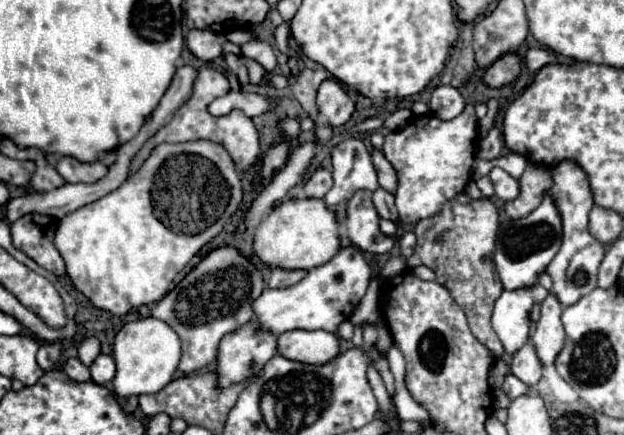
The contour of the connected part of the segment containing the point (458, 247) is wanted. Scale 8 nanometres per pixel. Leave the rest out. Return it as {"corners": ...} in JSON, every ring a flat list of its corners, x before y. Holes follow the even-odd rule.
{"corners":[[460,193,448,203,444,203,440,213,416,223,414,233,418,237,418,245,414,249,414,255,408,257,406,263,408,267,416,267,422,263,436,273,436,281,450,291,454,301,466,313,472,335,482,345,486,345,498,359,502,357,504,347,490,325,494,301,502,293,502,283,496,281,496,267,492,261,496,231,498,231,496,205,486,197,476,201,466,193],[436,237,442,237,442,241,436,241]]}

